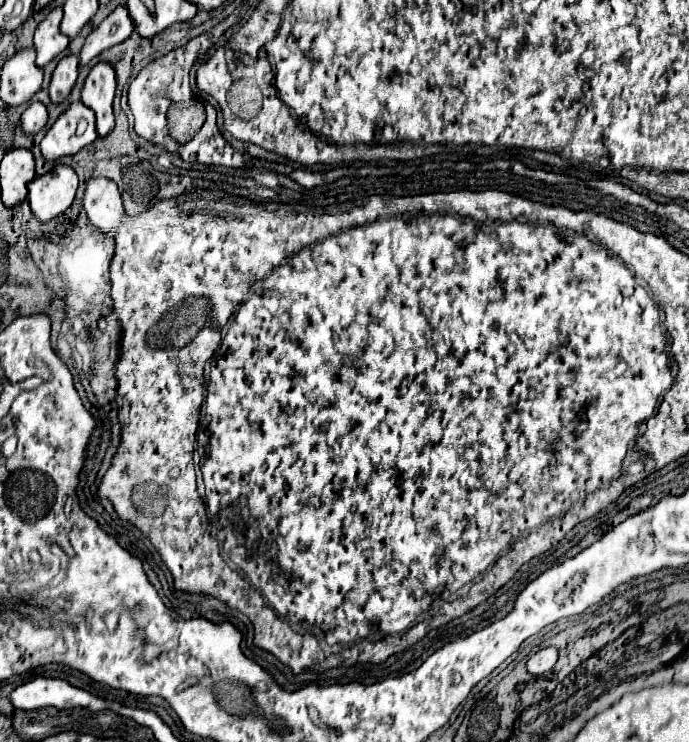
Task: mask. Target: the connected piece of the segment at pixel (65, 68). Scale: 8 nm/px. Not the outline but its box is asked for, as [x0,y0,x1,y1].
[50,54,78,104]

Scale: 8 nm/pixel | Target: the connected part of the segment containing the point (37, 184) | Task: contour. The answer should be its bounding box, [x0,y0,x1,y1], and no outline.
[28,166,78,222]

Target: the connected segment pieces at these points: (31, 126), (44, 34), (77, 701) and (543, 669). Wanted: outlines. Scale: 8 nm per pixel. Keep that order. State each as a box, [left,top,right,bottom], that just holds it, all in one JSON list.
[[22,102,48,134],[34,8,68,68],[10,676,121,710],[528,646,558,676]]

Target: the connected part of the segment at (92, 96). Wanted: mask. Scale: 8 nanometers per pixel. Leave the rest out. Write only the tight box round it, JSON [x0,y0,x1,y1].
[82,62,116,136]

